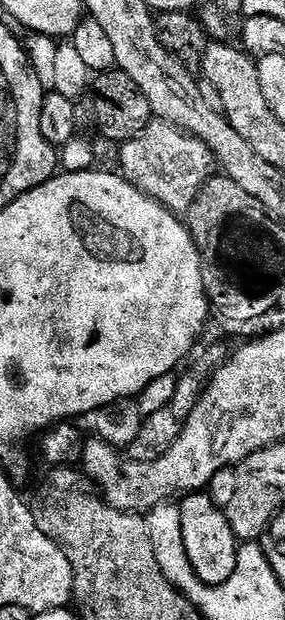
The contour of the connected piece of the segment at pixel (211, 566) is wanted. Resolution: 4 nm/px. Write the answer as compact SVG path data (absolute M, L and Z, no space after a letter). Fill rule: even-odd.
M207 491L190 492L179 501L178 540L184 545L196 577L204 584L225 584L234 574L238 562L238 541L230 530L228 513L219 508Z

